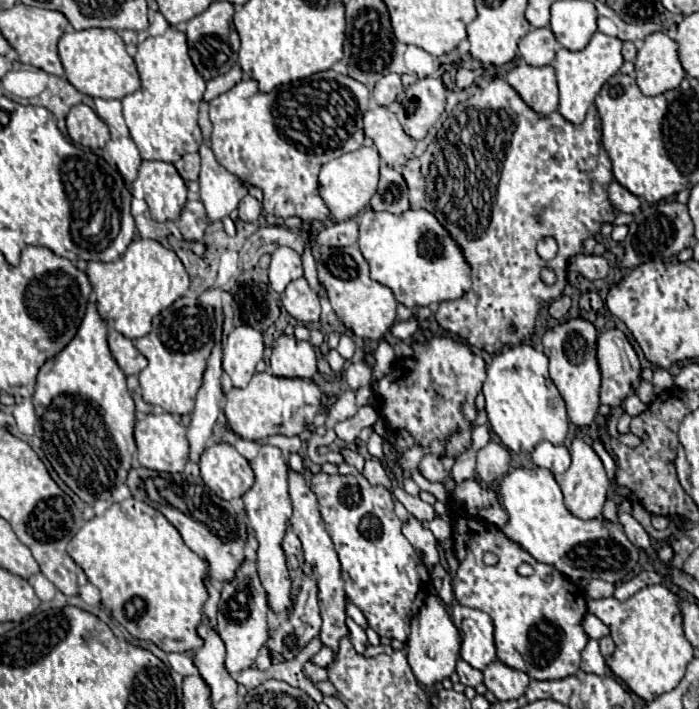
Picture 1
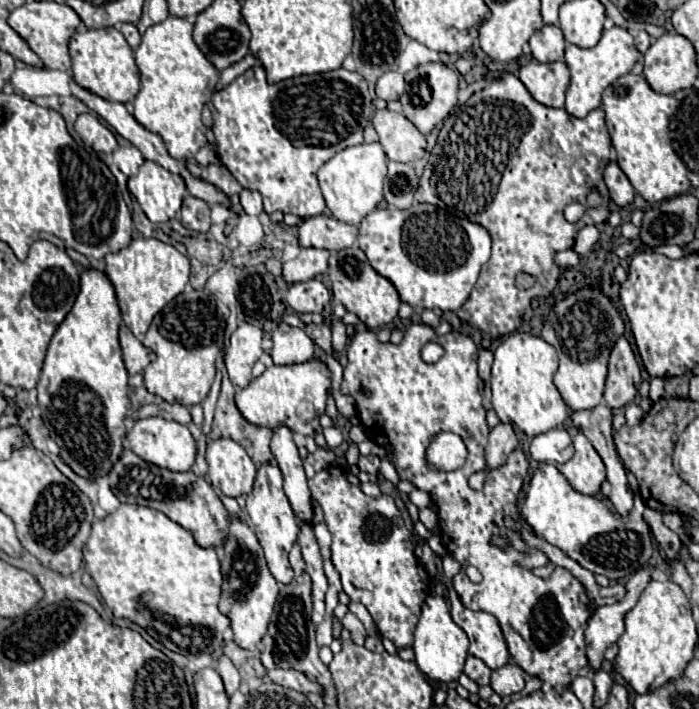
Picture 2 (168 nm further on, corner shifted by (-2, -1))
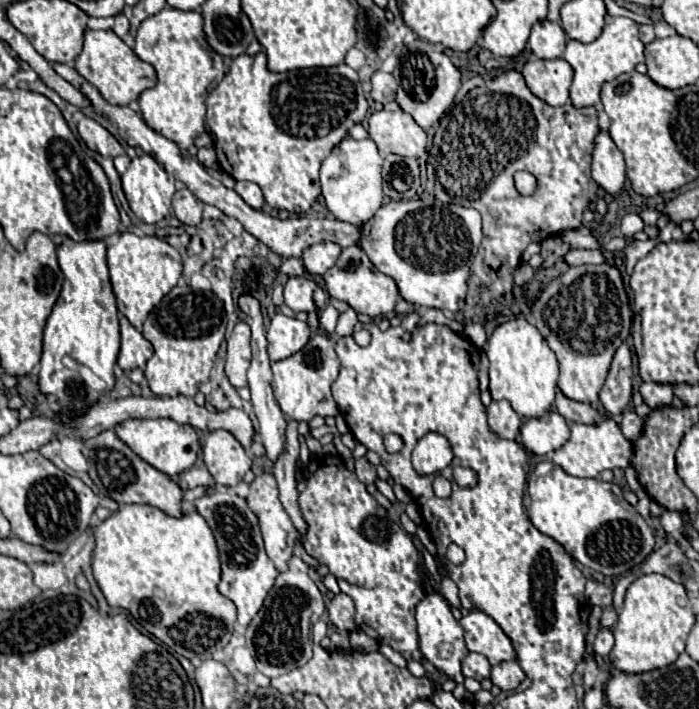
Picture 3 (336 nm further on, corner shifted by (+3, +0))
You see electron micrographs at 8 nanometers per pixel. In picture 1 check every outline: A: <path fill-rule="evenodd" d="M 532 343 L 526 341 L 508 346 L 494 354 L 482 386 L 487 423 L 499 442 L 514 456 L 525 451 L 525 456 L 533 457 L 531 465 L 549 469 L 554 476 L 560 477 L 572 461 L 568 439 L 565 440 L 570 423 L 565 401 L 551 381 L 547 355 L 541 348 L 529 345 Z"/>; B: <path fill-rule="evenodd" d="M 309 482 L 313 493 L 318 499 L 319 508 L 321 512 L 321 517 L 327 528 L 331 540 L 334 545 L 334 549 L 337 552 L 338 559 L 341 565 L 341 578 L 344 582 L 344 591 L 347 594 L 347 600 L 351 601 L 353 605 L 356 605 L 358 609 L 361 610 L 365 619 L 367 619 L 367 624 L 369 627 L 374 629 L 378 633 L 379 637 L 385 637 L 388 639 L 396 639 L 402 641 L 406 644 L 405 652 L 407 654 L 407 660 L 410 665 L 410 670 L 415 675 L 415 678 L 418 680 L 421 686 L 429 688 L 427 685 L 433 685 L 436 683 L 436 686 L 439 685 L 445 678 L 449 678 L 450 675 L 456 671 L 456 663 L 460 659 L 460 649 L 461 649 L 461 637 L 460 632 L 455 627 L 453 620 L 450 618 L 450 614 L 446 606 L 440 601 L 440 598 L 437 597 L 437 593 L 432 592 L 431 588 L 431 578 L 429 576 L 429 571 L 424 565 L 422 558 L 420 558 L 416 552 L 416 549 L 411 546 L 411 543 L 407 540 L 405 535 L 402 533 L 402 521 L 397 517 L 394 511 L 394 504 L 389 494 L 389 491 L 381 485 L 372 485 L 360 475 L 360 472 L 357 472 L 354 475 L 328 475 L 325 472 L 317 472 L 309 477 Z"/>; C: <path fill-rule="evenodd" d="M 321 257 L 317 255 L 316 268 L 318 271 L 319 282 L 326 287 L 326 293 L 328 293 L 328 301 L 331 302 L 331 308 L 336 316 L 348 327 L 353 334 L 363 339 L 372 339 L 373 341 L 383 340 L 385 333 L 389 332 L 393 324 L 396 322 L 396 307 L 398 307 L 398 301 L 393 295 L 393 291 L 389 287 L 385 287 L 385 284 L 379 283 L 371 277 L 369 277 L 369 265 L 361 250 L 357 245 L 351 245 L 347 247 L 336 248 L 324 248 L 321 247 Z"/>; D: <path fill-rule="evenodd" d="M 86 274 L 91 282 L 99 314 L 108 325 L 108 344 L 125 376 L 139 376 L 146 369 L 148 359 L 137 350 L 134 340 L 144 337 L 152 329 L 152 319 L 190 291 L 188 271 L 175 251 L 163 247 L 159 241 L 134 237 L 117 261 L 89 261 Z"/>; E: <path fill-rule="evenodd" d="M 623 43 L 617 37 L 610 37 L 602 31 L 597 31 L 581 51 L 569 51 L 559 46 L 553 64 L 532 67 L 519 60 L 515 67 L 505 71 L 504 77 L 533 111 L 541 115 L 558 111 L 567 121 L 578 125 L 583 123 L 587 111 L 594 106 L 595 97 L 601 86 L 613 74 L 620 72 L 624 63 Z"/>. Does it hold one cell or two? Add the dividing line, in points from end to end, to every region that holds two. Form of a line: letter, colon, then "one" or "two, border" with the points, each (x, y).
A: two, border (566, 443), (553, 443), (542, 439), (529, 452), (528, 456)
B: two, border (432, 592), (424, 599), (411, 619), (406, 643)
C: one
D: two, border (108, 328), (112, 327), (133, 340)
E: two, border (553, 64), (559, 94), (558, 110)

